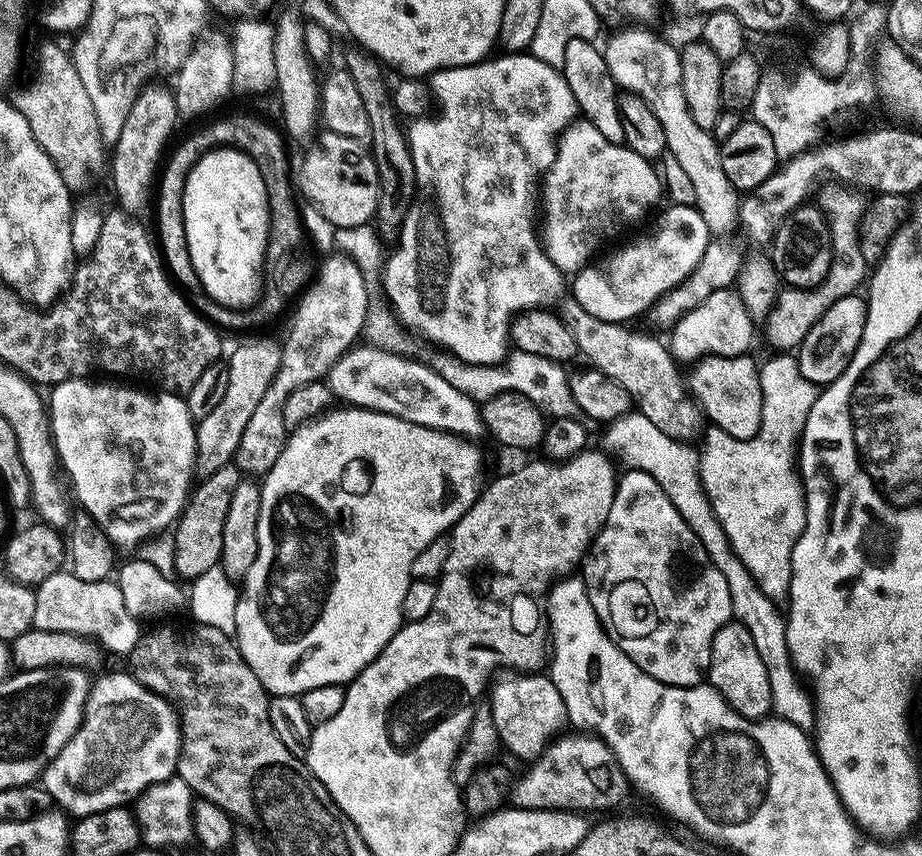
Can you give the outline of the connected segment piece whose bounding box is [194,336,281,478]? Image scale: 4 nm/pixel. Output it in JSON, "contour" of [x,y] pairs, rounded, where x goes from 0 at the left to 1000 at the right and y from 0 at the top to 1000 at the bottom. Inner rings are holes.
{"contour":[[[278,393],[266,402],[260,402],[252,411],[247,421],[247,445],[243,449],[243,459],[239,468],[222,484],[216,487],[213,495],[213,546],[214,557],[220,558],[232,554],[232,549],[241,549],[241,544],[253,541],[256,527],[262,516],[262,507],[267,507],[267,498],[274,486],[280,470],[289,465],[289,456],[293,456],[293,446],[302,437],[304,426],[305,398],[294,397],[291,393]]]}

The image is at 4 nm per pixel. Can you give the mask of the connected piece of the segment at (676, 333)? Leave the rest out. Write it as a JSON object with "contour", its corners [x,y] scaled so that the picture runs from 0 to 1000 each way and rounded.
{"contour":[[[794,336],[779,339],[770,343],[770,348],[761,353],[761,357],[753,357],[748,367],[741,369],[728,383],[727,410],[730,422],[754,423],[766,416],[806,416],[816,402],[816,379],[818,370],[809,362],[803,342]]]}

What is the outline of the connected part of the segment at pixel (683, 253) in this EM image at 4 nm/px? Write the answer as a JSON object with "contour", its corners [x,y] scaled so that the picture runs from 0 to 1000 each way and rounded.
{"contour":[[[729,238],[713,255],[707,271],[675,286],[656,304],[634,308],[624,319],[618,327],[619,349],[625,350],[636,367],[644,367],[644,371],[685,376],[681,374],[697,364],[700,368],[753,317],[765,284],[766,268],[758,245],[748,238]]]}

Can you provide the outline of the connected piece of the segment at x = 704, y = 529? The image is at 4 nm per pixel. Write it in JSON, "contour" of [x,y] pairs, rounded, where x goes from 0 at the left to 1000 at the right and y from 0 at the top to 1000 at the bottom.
{"contour":[[[692,479],[682,480],[680,486],[671,486],[669,491],[663,492],[658,500],[659,506],[656,507],[655,514],[669,534],[672,532],[677,536],[676,546],[705,554],[709,563],[714,563],[714,568],[722,572],[722,582],[731,586],[735,600],[740,600],[748,619],[753,619],[753,624],[757,624],[757,629],[766,638],[766,647],[772,653],[774,661],[783,666],[787,685],[792,685],[792,703],[797,728],[804,729],[813,738],[813,745],[818,745],[818,755],[822,755],[822,764],[831,778],[831,787],[835,792],[837,832],[845,840],[863,848],[866,853],[880,856],[885,848],[885,824],[855,763],[851,716],[847,711],[845,715],[842,711],[845,709],[826,694],[816,672],[805,661],[805,657],[791,638],[787,624],[772,598],[764,570],[759,567],[756,525],[746,523],[751,521],[718,507],[718,502],[714,502],[714,498],[709,498],[709,493],[705,493],[705,488],[701,488]]]}

